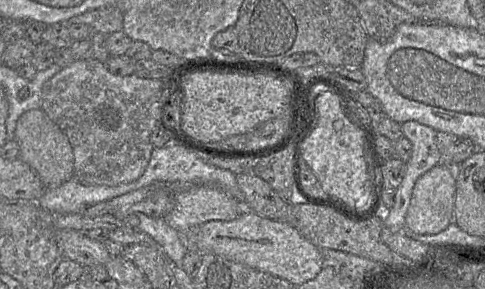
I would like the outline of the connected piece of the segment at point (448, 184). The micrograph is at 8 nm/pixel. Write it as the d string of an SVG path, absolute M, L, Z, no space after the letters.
M440 163L423 174L415 183L405 215L405 226L416 234L437 234L454 219L455 202L454 167Z

